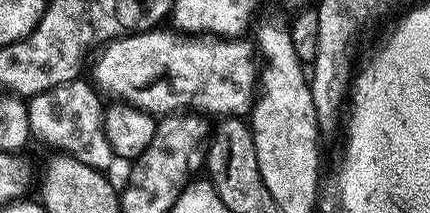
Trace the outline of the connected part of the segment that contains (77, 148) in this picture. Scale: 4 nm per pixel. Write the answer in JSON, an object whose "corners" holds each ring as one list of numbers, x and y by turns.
{"corners":[[87,81,63,82,41,94,27,99,28,119,35,137,57,146,57,151,70,154,82,160,90,168,101,172,111,171,112,162,117,161,116,153,108,139,106,129,106,106,101,95]]}

